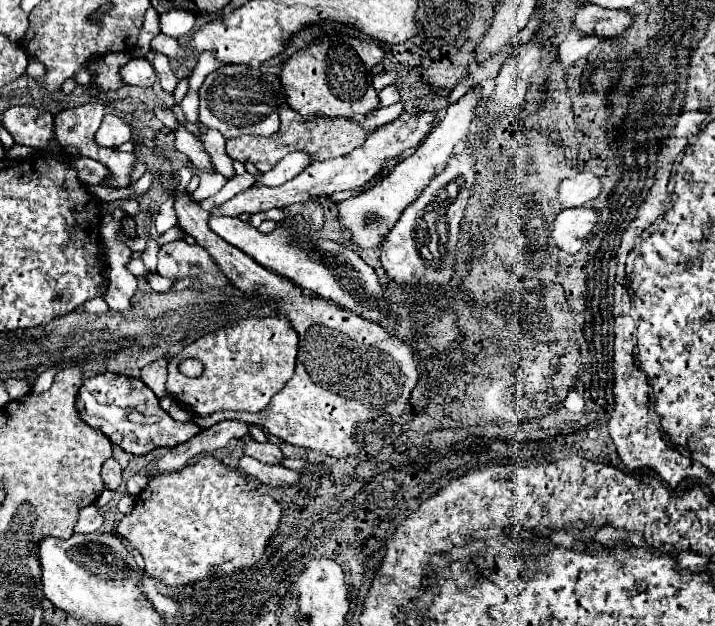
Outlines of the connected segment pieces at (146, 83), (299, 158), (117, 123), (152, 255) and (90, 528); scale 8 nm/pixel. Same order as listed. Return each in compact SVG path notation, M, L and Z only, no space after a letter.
M132 58L128 62L128 66L122 68L122 80L126 84L150 88L154 84L154 80L156 80L156 72L154 72L154 68L150 66L148 60L144 60L144 58Z
M302 152L296 154L288 154L286 158L282 158L270 172L262 174L260 180L256 180L256 184L264 184L264 186L280 186L286 184L288 180L292 180L296 174L300 174L300 170L310 164L308 156L304 156Z
M106 114L102 120L102 126L96 132L96 142L100 146L118 148L120 144L130 140L130 126L126 126L118 116Z
M148 238L146 249L142 256L142 261L144 262L145 266L152 272L156 272L157 267L157 254L159 252L159 246L157 245L156 241Z
M92 504L92 506L86 506L80 510L80 516L78 516L78 522L76 522L76 528L74 532L76 534L92 534L92 532L98 532L100 526L102 526L102 516L98 512L98 508Z

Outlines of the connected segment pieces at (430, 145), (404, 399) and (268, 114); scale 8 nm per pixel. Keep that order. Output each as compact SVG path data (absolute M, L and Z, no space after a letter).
M476 84L456 104L448 106L446 118L424 138L424 142L416 148L416 152L412 156L398 162L398 166L394 168L394 172L390 176L386 176L372 190L336 204L338 206L340 228L350 234L350 242L354 242L360 248L378 248L384 242L388 230L400 218L400 212L412 200L416 200L416 196L426 188L428 180L432 180L432 176L442 170L444 162L448 162L454 148L466 138L468 126L474 120L474 110L478 108L480 98L482 98L482 88Z
M172 190L172 196L176 198L174 208L184 232L212 254L240 292L258 294L276 302L278 312L292 322L300 336L294 376L262 412L222 411L205 417L193 415L192 421L202 428L209 428L222 420L240 420L264 426L272 436L298 448L318 450L334 458L360 456L364 440L354 440L356 426L374 422L382 416L394 420L404 416L410 408L410 392L420 378L412 346L396 334L390 334L380 324L372 324L354 312L336 308L336 304L318 296L304 296L290 280L272 274L252 262L250 256L236 246L230 246L216 236L208 226L208 212L192 202L188 194Z
M222 64L204 78L200 86L198 120L206 128L218 130L224 138L236 138L242 134L270 136L278 132L278 110L286 104L284 86L272 68L252 68L246 64Z

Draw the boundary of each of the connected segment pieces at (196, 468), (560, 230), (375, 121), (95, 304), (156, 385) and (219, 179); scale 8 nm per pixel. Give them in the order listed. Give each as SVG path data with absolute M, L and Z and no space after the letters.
M204 456L196 464L188 464L182 470L152 476L148 486L138 494L132 514L124 516L118 522L116 532L142 554L148 576L160 580L166 586L184 588L200 580L234 576L244 568L252 568L266 552L270 540L278 534L280 516L280 504L272 496L258 494L256 488L248 484L246 474L242 474L234 466L224 464L214 456Z
M592 206L568 208L562 210L554 220L554 238L556 242L564 242L566 252L578 252L586 238L594 232L598 222L598 212Z
M396 102L394 106L388 106L388 108L378 108L372 116L368 116L368 118L362 120L362 128L366 132L372 132L372 130L380 128L382 124L388 124L390 120L396 120L402 114L402 110L404 110L402 102Z
M98 296L98 298L88 300L88 304L82 304L76 312L80 312L80 314L102 314L102 312L108 312L108 304L104 302L104 296Z
M162 356L154 360L152 364L148 364L140 376L140 380L156 394L156 398L162 398L168 394L166 392L166 364L168 364L168 358Z
M198 169L196 173L200 178L200 184L190 195L197 203L205 198L214 196L214 194L216 194L224 184L226 184L226 178L224 178L222 174L218 174L218 172L202 172L202 170Z

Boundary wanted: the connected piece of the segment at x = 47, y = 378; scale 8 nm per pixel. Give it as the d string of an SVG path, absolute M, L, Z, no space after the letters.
M52 367L50 370L41 373L37 380L33 383L31 387L31 393L41 393L48 390L54 380L55 375L57 374L58 370Z

